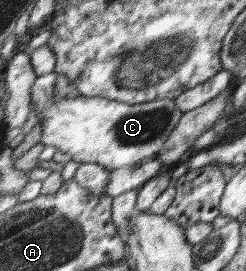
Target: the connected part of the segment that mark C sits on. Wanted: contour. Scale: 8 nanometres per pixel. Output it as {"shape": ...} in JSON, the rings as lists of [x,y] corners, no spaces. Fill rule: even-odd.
{"shape":[[[57,71],[39,76],[32,89],[32,98],[37,115],[47,117],[41,142],[44,146],[55,146],[57,150],[71,155],[74,162],[100,164],[113,171],[156,158],[184,116],[173,99],[159,99],[138,105],[81,95],[76,99],[57,100],[56,84],[59,77]]]}

